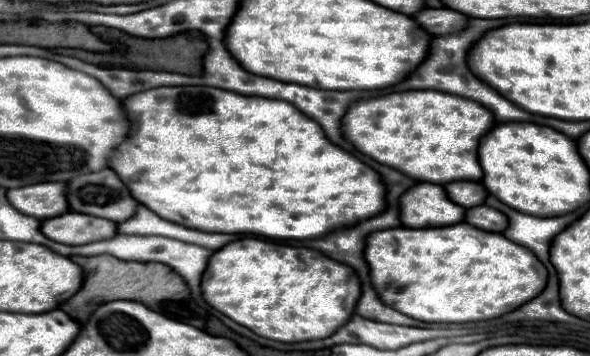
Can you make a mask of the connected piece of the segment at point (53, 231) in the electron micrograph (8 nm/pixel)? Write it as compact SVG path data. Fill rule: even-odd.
M71 210L65 212L63 216L43 220L41 232L45 232L45 236L55 242L71 244L71 246L91 244L97 240L109 240L119 234L115 222L97 218L97 216L71 212Z

